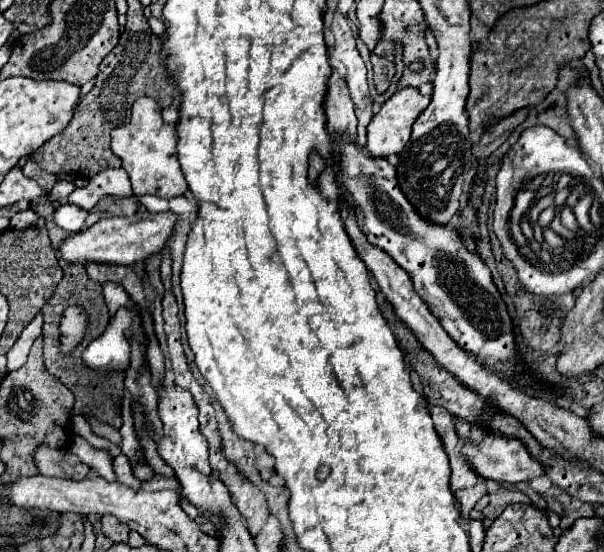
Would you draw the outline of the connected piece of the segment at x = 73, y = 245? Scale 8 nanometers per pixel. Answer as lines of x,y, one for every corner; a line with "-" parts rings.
172,211
166,213
134,213
130,217
126,215
116,215
116,217
104,217
102,221
98,221
96,225
70,235
62,247
60,253
66,261
98,261
98,263
116,263
116,265
134,265
134,263
142,263
144,259
148,259
150,255
160,253
168,239
174,233
178,215

